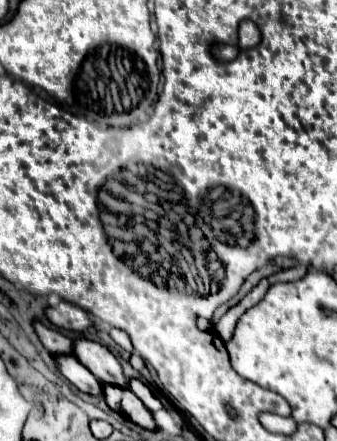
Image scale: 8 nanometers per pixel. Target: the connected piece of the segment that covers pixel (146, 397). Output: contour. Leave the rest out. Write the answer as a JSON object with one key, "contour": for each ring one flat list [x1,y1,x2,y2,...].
{"contour":[[130,379,130,381,128,381,128,387,130,387,130,391,132,391,132,393,134,393,150,411,162,409,162,403,152,395,150,387,144,385,140,379]]}

